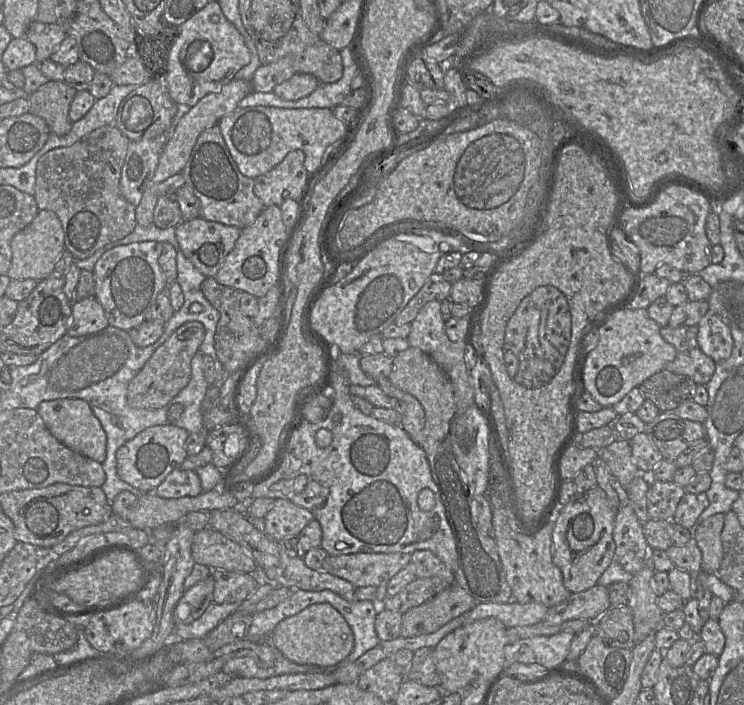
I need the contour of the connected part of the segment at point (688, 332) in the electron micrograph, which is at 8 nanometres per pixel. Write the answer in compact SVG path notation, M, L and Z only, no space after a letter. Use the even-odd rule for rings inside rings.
M665 326L660 334L676 349L676 357L664 369L691 378L697 385L706 385L716 368L715 361L707 356L697 341L698 326L671 328Z

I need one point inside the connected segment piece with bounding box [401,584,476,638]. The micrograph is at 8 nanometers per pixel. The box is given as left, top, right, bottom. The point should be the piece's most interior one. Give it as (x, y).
(454, 601)

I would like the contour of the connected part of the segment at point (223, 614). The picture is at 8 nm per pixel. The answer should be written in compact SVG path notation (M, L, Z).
M212 602L204 613L189 624L174 626L172 643L191 639L203 639L213 631L222 621L233 614L240 603L216 604Z

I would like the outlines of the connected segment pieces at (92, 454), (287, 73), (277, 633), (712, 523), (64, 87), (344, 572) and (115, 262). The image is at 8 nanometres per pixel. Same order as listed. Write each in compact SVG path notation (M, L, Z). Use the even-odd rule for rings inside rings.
M82 399L43 401L36 410L49 432L59 442L87 458L101 464L104 462L106 457L106 434L86 401Z
M286 55L275 62L261 65L252 78L253 92L272 92L278 84L291 78L296 73L292 66L293 56Z
M329 603L312 604L280 622L271 635L269 643L287 659L298 663L334 669L351 653L354 634L343 615Z
M713 514L696 530L696 541L702 554L701 569L705 573L717 573L721 566L723 558L721 534L724 520L725 514Z
M48 80L29 95L29 112L43 118L51 133L64 136L72 128L69 109L76 92L65 81Z
M401 552L328 555L322 569L349 581L355 587L378 587L388 583L410 561L411 554Z
M134 242L119 245L103 253L93 269L95 297L101 303L110 326L129 331L145 321L145 315L157 295L168 288L166 277L158 263L162 243Z

